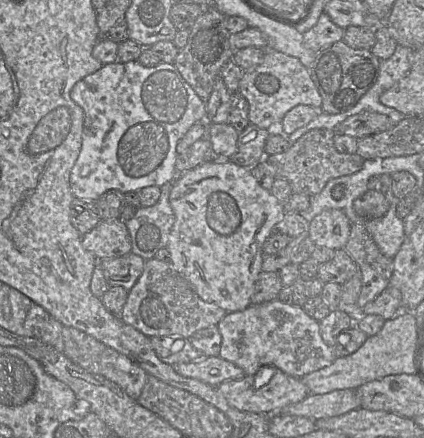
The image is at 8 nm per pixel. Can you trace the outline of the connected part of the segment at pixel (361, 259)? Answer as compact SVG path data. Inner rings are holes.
M351 224L349 239L344 249L355 261L361 275L362 288L356 306L363 309L390 284L393 259L379 250L363 224Z

